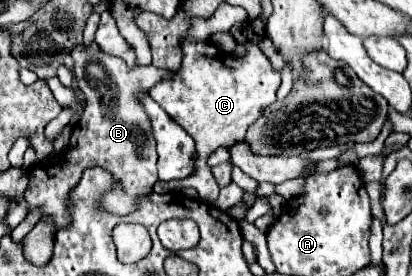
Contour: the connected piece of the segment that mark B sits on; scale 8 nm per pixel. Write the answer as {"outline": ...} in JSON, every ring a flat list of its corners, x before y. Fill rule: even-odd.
{"outline":[[82,44,76,46,72,58,76,60,74,70,80,90,86,96,86,110,80,118,80,128,76,128,74,134,76,144,64,154,52,156,48,164,46,160,38,162,28,172,28,188,24,192,28,212,40,208,42,218,52,218,54,232,60,230,60,226,68,226,68,194,72,186,80,182,80,174,86,168,100,166,120,182,120,190,104,194,104,210,112,214,132,214,136,210,136,198,148,198,152,194,152,186,158,182,156,140,152,138,152,124,148,122,148,116,144,116,144,108,136,94,140,94,140,90,148,92,156,82,172,76,172,72,152,64,130,68,124,60,104,54,96,44,90,48,84,48]]}

